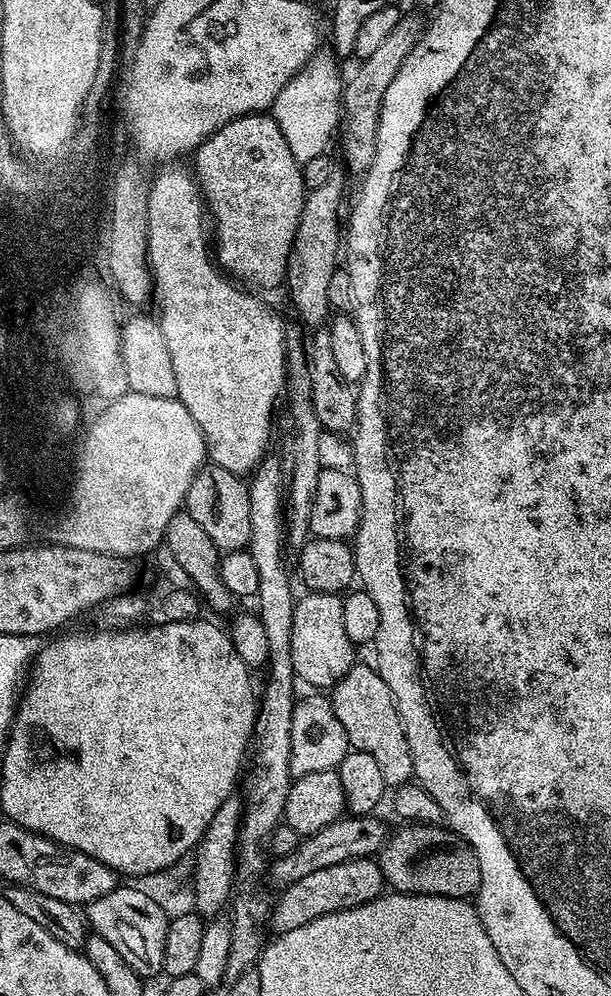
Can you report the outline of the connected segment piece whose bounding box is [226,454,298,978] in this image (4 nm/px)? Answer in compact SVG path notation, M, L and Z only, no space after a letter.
M265 455L260 465L250 473L250 479L247 481L250 494L250 542L246 551L250 554L250 558L254 558L258 569L259 588L254 600L255 603L260 603L258 615L262 627L266 629L266 638L270 641L270 658L267 663L268 684L264 692L262 688L258 700L254 751L250 756L252 774L248 780L248 793L243 793L242 796L243 821L240 825L234 895L230 900L232 937L226 964L227 975L232 978L253 971L260 963L260 953L266 947L264 927L266 929L269 927L274 900L273 897L268 897L267 887L266 889L260 887L260 876L262 880L266 872L266 860L264 864L266 845L272 839L272 832L283 821L286 800L294 779L290 774L290 726L298 699L296 693L298 677L294 670L290 634L296 600L294 595L292 596L292 580L288 577L288 564L284 561L286 477L283 474L281 457L272 455Z

